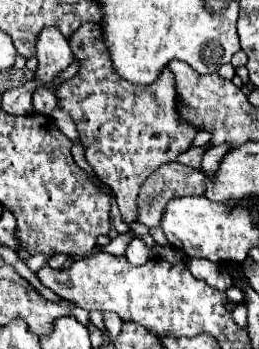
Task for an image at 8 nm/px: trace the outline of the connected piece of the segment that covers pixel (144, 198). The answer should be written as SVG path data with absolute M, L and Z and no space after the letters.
M166 163L140 189L138 197L138 223L148 227L160 227L162 211L166 203L176 197L204 195L204 173L194 167L182 167L182 163Z

